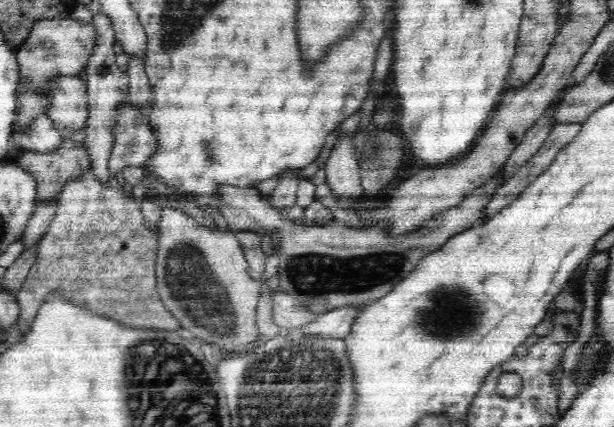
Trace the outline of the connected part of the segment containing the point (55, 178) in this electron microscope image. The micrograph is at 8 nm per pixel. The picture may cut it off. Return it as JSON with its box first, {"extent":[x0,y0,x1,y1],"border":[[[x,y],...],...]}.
{"extent":[17,130,91,202],"border":[[[63,130],[63,143],[57,151],[39,153],[29,150],[18,159],[17,164],[35,178],[37,202],[58,197],[65,183],[91,169],[84,145],[76,144],[71,138],[71,133]]]}

